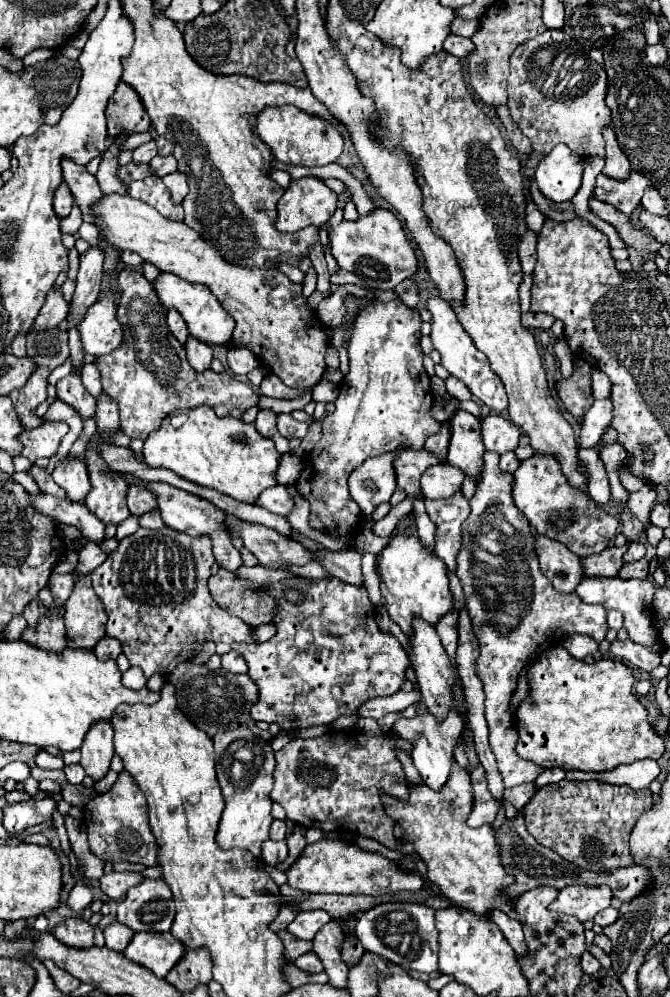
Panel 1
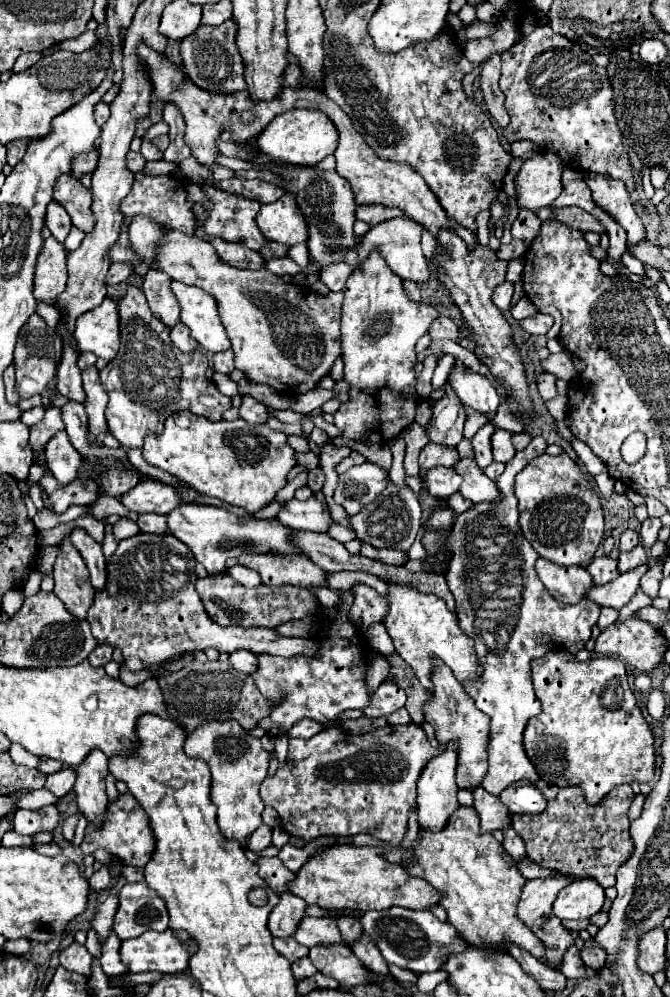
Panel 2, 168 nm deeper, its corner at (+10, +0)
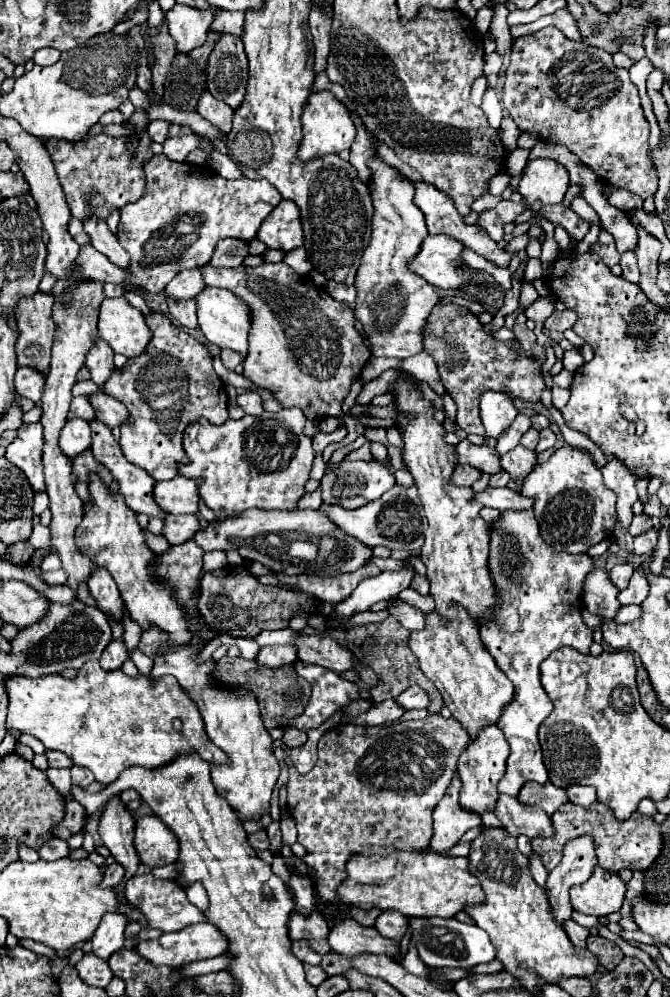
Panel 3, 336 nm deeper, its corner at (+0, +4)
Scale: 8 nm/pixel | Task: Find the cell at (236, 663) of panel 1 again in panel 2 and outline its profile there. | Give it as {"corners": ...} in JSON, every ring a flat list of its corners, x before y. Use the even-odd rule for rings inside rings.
{"corners":[[237,650,237,652,229,654,229,664,239,672,251,674,257,668,257,656,249,650]]}

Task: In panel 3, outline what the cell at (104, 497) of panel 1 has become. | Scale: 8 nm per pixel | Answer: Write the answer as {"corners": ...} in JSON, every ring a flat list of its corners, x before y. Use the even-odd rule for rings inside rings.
{"corners":[[95,338,95,346,89,350,85,358,85,366,91,372,91,380,99,384,99,388,103,388,105,380,113,372,113,352,105,340]]}

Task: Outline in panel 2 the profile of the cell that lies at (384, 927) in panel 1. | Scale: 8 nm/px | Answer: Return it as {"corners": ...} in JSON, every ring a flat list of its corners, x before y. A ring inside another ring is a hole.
{"corners":[[411,908,369,910,359,920,363,934,367,934,377,944,385,962,397,964,399,968,407,968,415,974,439,970,451,952,463,952,467,946,467,942,449,922,439,922,429,910,425,912,413,912]]}

